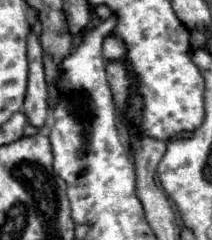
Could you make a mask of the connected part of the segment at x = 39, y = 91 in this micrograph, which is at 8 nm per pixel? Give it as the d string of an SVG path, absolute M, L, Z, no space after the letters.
M34 31L28 35L28 91L26 91L26 117L28 123L42 129L46 125L50 107L48 107L48 87L44 81L44 65L42 65L42 47L40 39Z

